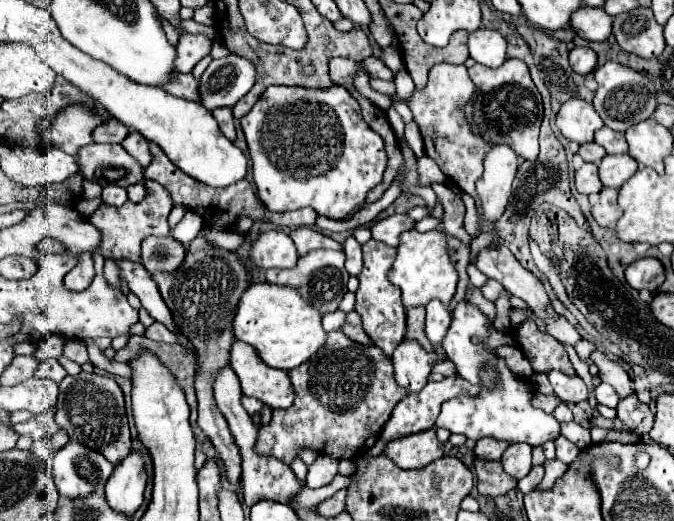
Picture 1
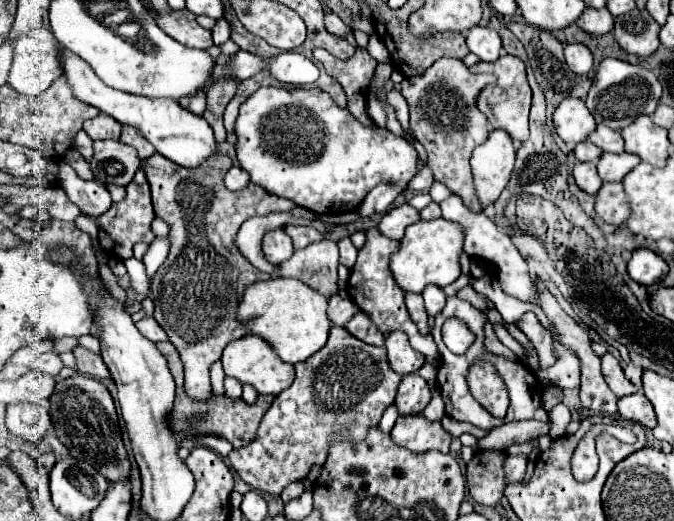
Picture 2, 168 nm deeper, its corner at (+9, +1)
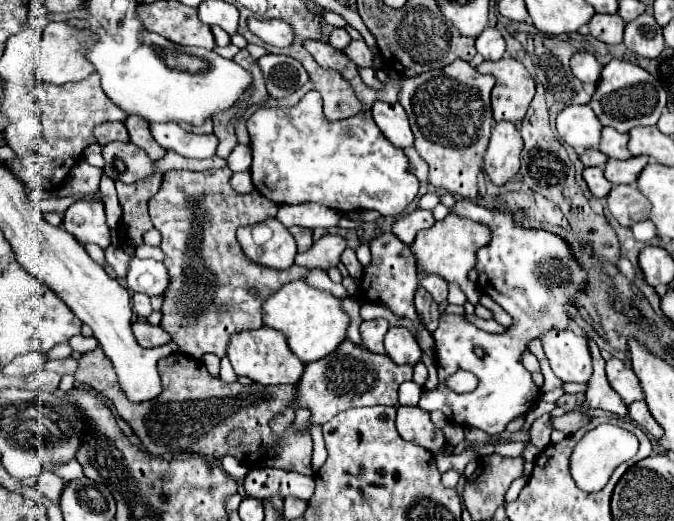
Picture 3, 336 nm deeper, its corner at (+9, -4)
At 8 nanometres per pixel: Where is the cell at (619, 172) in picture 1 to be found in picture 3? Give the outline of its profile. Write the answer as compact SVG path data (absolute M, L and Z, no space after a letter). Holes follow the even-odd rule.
M631 157L627 161L617 161L617 159L609 159L607 167L605 167L605 177L619 185L619 183L635 183L639 173L643 171L643 167L649 163L649 157Z

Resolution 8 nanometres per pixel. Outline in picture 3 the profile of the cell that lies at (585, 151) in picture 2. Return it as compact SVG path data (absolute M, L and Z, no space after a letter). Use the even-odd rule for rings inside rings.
M587 149L583 155L581 155L581 161L585 167L605 167L607 163L607 155L603 155L599 149Z

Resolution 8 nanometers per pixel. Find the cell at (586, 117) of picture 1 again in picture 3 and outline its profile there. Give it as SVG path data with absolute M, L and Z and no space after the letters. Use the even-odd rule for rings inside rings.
M571 105L557 115L559 137L577 151L599 147L603 125L589 105Z

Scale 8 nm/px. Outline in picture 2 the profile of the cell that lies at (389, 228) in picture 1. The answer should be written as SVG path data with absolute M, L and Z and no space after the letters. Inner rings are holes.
M403 204L403 206L399 206L399 208L389 210L389 212L381 218L377 230L379 230L383 236L391 238L391 240L401 240L405 228L407 228L409 224L417 222L417 220L419 220L419 212L417 212L415 208Z

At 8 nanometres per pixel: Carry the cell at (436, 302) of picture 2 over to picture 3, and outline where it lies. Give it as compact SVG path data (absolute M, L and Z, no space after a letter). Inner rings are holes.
M429 273L429 275L423 275L421 279L421 285L433 295L433 299L437 303L443 303L447 299L447 281L435 273Z

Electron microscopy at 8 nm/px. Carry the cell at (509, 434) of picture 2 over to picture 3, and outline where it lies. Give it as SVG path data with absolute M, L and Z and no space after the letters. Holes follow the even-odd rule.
M571 411L571 413L565 413L565 415L557 417L557 419L551 419L553 429L561 429L565 435L573 435L581 427L585 427L589 421L591 421L591 417L581 413L581 411Z

